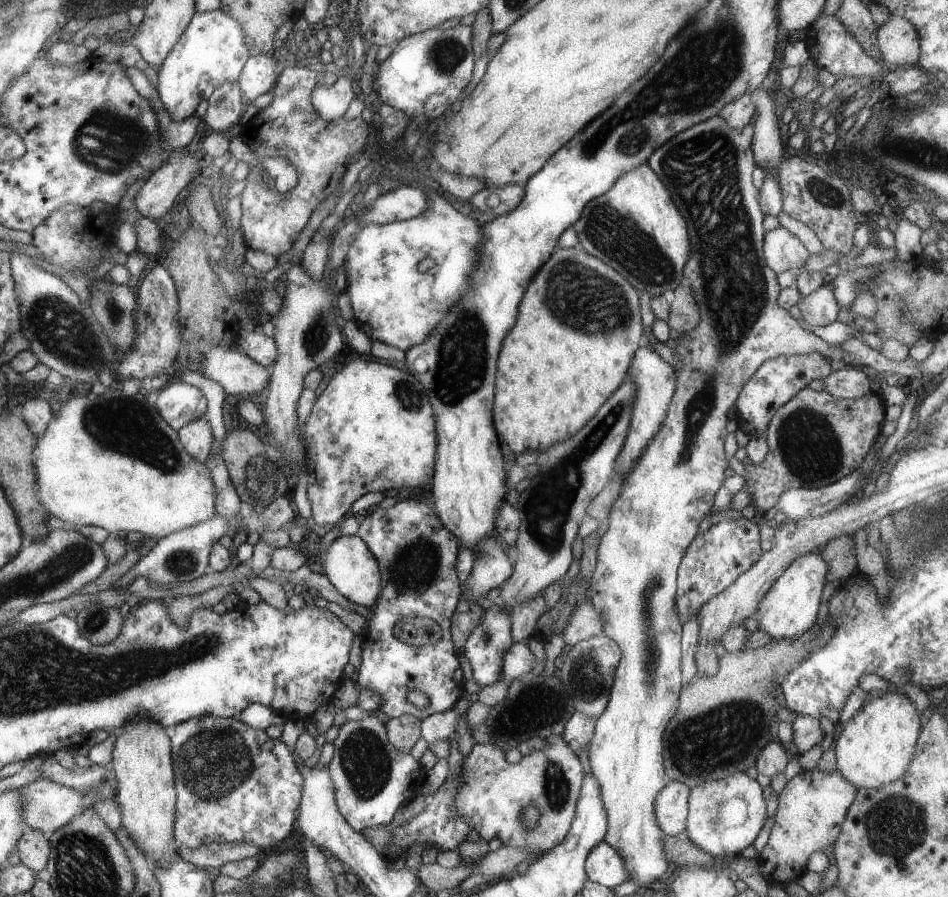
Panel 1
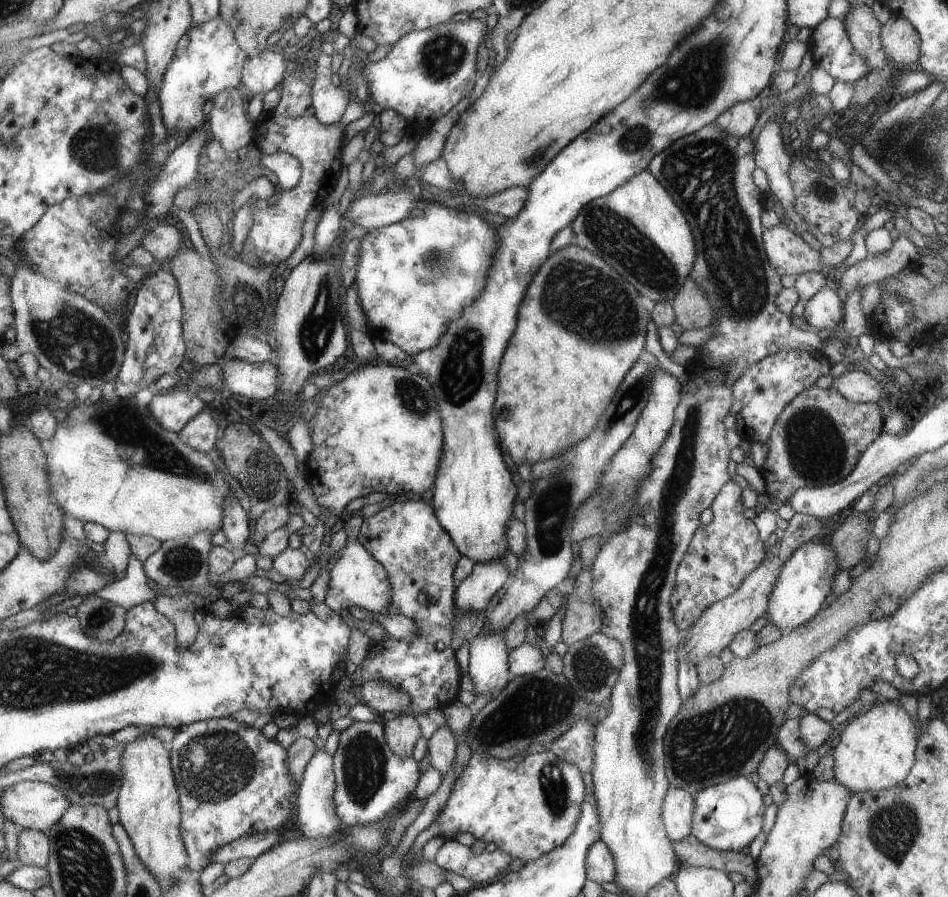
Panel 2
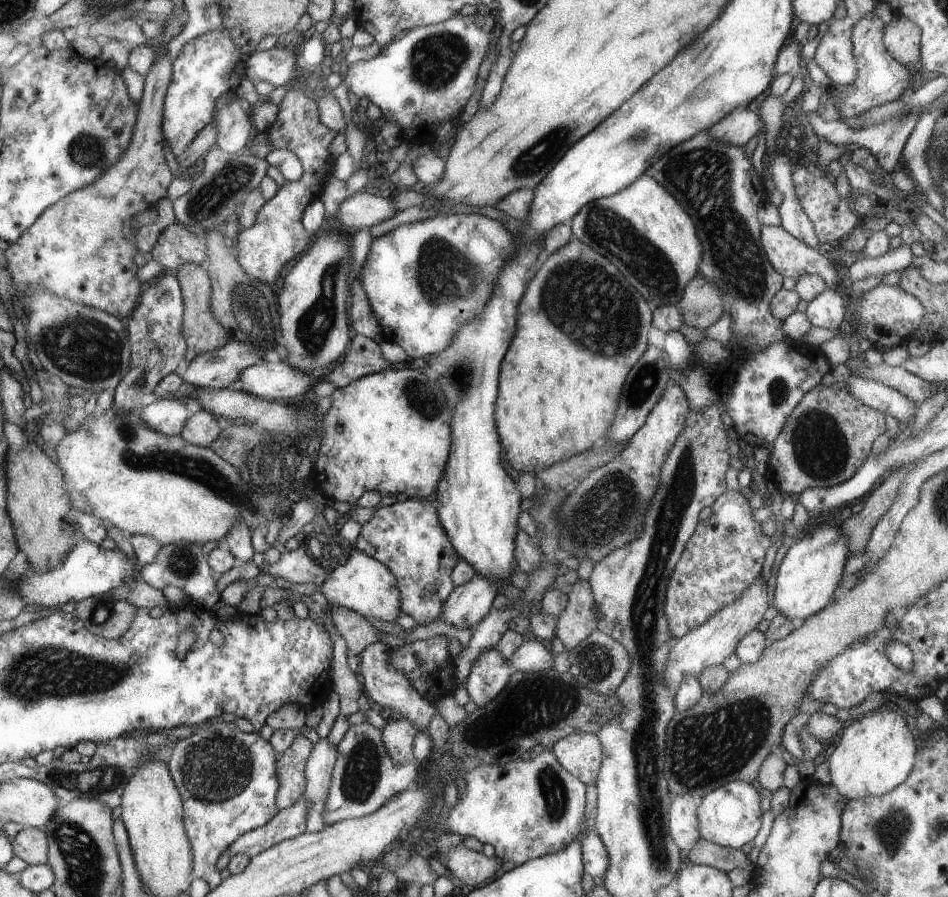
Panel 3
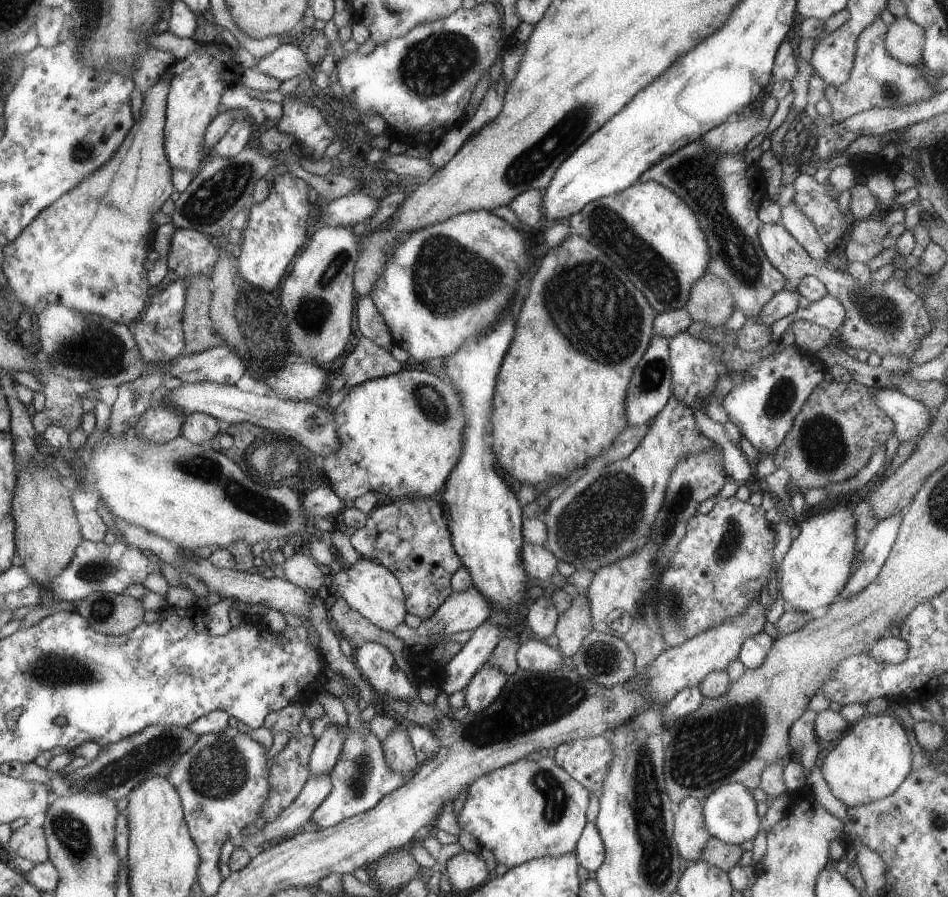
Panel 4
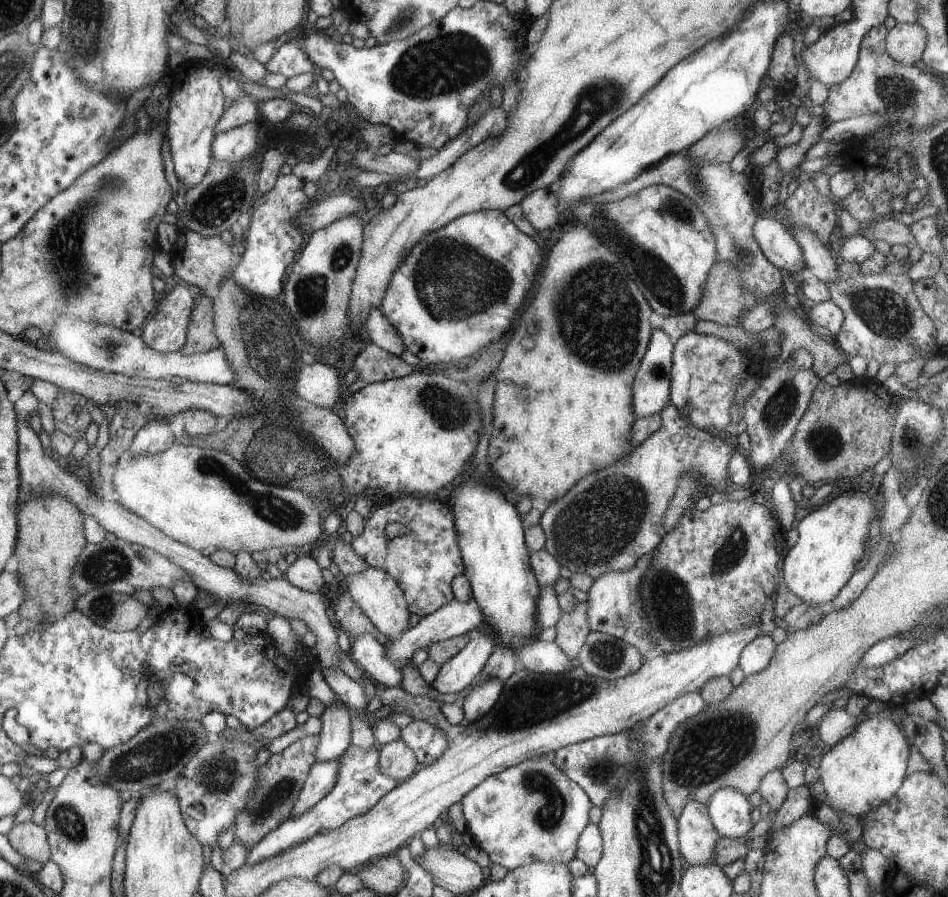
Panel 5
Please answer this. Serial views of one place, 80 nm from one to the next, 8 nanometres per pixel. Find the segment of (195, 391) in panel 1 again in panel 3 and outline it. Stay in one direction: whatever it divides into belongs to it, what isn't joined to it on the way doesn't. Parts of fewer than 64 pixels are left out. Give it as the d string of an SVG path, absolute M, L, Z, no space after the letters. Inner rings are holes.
M172 399L155 400L152 404L143 408L140 418L142 422L152 430L170 437L180 435L196 409L189 402Z

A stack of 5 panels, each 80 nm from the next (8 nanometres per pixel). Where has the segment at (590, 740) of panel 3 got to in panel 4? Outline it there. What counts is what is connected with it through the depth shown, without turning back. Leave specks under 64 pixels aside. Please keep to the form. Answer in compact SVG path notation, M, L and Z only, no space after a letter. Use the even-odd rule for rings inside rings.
M595 736L558 745L553 758L590 793L600 792L614 751L610 739Z

